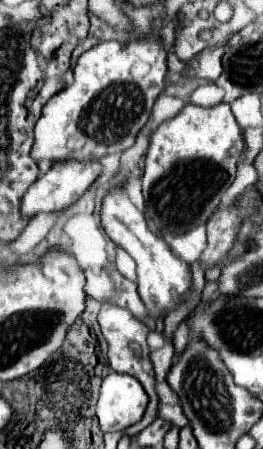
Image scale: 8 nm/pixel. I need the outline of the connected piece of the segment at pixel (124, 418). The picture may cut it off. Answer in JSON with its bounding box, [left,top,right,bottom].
[98,373,148,433]

